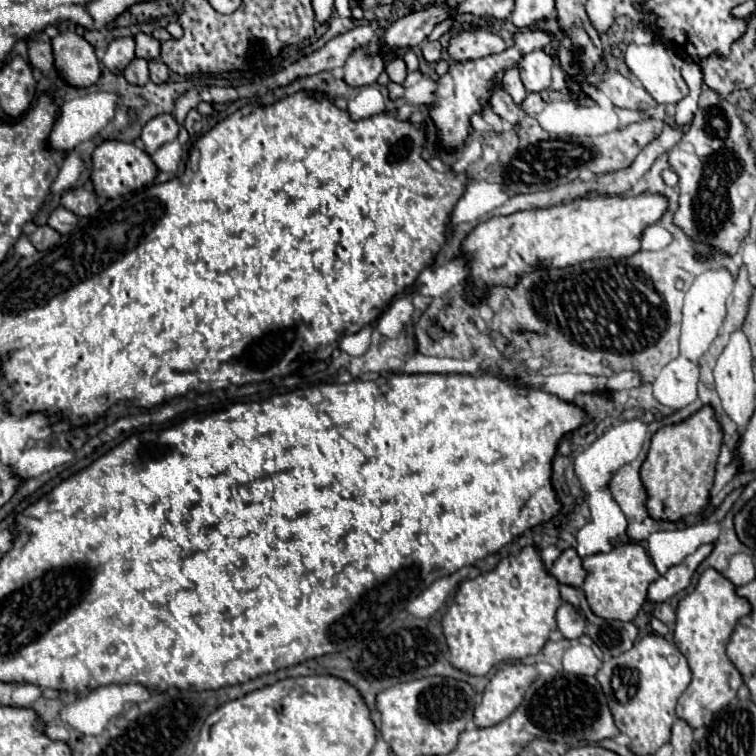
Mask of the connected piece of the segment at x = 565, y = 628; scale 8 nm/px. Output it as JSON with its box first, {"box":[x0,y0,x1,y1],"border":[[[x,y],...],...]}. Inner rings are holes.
{"box":[557,603,585,639],"border":[[[563,603],[557,609],[557,627],[565,639],[577,639],[585,633],[585,619],[569,603]]]}

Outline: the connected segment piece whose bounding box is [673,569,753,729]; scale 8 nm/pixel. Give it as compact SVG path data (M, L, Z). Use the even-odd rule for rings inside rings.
M705 569L693 593L685 595L677 607L677 623L673 633L673 643L687 657L693 671L693 679L676 706L676 713L692 729L707 727L713 715L721 711L735 695L731 685L731 675L737 675L735 665L725 653L731 633L741 617L753 611L745 597L737 597L737 587L715 569Z

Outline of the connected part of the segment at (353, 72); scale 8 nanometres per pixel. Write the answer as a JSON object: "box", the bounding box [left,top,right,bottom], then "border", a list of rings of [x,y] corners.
{"box":[343,49,383,87],"border":[[[357,49],[351,53],[349,61],[343,67],[345,71],[345,83],[349,87],[363,87],[377,81],[377,77],[383,71],[383,59],[381,57],[369,57],[365,49]]]}

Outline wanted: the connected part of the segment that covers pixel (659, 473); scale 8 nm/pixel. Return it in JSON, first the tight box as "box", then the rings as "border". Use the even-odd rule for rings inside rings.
{"box":[641,405,723,521],"border":[[[711,405],[701,407],[681,423],[661,427],[651,441],[647,461],[641,467],[641,479],[649,493],[647,509],[653,519],[677,521],[687,515],[701,515],[709,505],[709,489],[715,477],[723,429]],[[687,485],[687,497],[685,497]]]}

